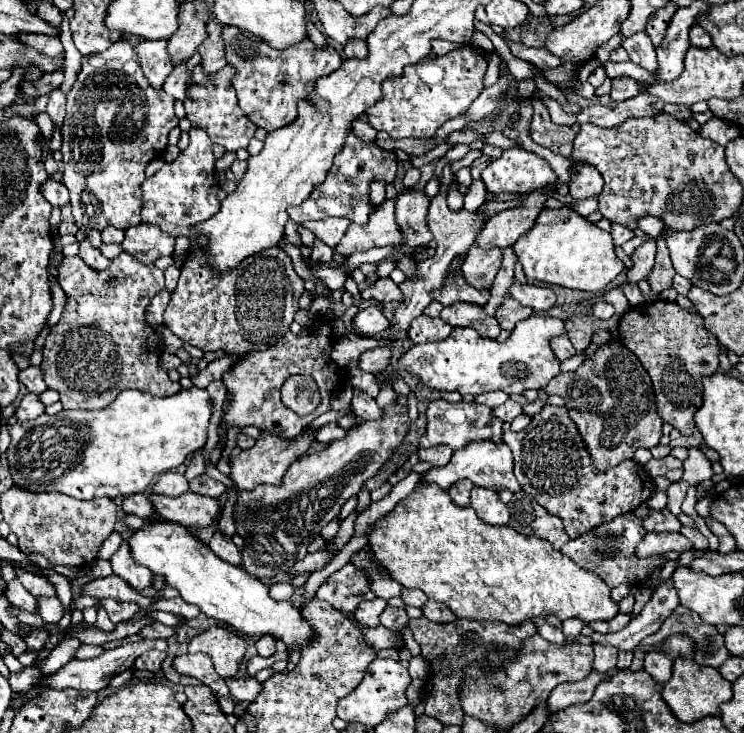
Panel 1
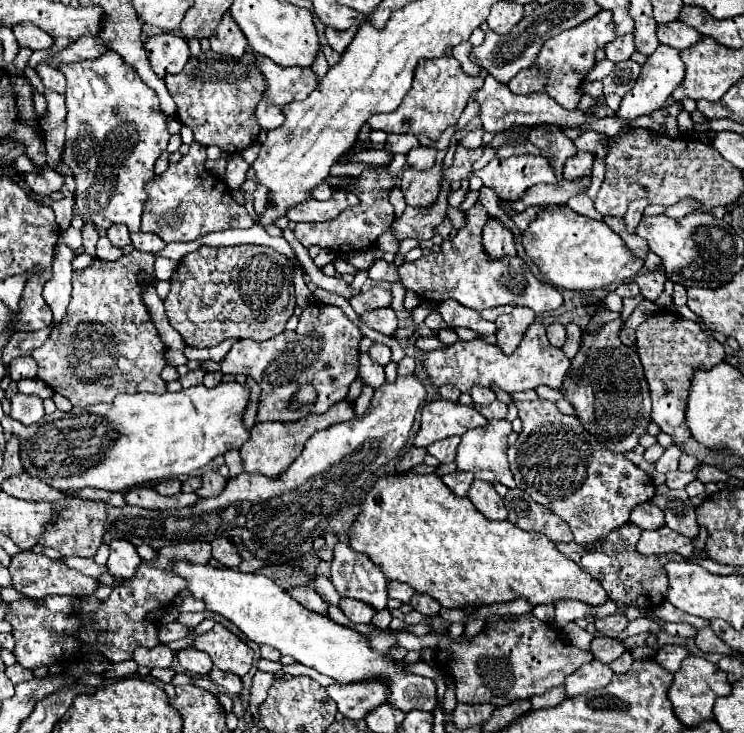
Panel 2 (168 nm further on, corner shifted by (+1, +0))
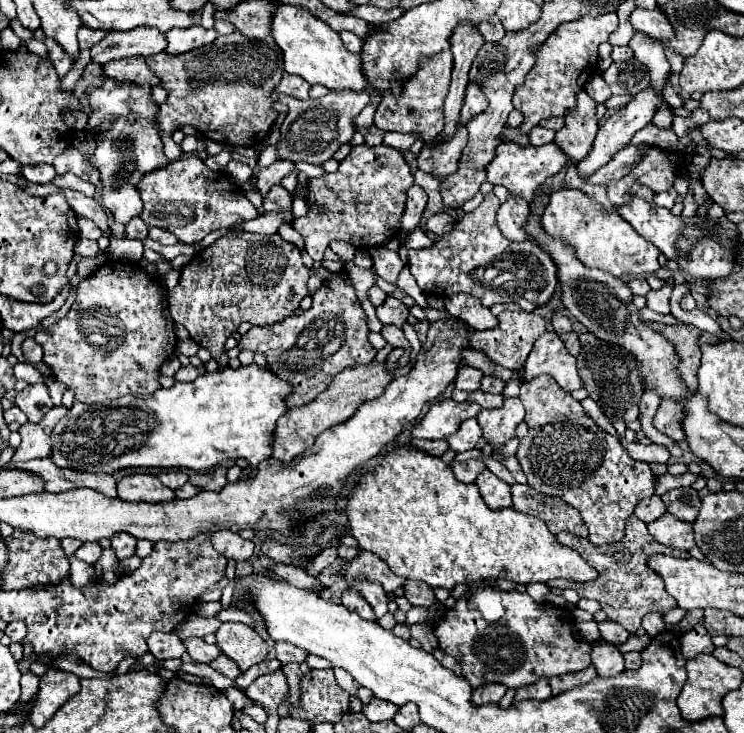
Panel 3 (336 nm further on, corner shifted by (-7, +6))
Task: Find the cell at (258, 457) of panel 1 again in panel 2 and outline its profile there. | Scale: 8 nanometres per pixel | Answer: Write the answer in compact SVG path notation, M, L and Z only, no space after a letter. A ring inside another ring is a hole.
M341 399L341 403L329 407L329 411L321 413L321 415L309 415L305 419L299 419L297 423L255 423L255 427L251 429L251 437L249 441L241 447L241 459L243 459L243 467L247 473L263 473L267 477L277 477L281 475L281 471L285 471L297 457L299 453L303 451L303 445L305 441L315 433L315 431L321 431L321 429L327 429L335 423L343 423L343 421L349 421L355 417L355 409L353 405L347 401L347 399Z

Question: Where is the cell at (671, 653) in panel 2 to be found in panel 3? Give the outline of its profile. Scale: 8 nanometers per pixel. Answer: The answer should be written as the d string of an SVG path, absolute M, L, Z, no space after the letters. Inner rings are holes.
M695 625L691 631L681 635L681 655L685 659L693 659L697 653L711 653L713 649L711 635L703 625Z

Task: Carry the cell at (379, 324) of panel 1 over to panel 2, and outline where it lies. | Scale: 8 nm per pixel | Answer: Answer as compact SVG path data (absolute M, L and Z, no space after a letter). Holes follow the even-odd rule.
M383 307L383 309L375 309L375 311L367 311L361 315L361 321L371 327L371 329L377 329L385 335L395 335L397 331L397 315L391 307Z

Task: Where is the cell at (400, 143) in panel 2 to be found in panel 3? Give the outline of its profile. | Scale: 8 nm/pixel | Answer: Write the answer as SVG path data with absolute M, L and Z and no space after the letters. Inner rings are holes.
M355 145L351 153L341 161L337 173L325 173L319 179L309 181L309 201L325 205L325 213L307 213L293 221L293 227L303 235L305 249L313 261L323 261L323 251L331 241L345 241L357 249L369 249L383 245L399 231L399 221L405 207L405 191L414 183L410 167L403 153L387 145Z

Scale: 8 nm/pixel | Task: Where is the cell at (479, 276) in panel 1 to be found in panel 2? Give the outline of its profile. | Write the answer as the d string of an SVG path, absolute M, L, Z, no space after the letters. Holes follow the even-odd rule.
M489 219L483 227L483 245L491 259L513 257L517 253L513 233L499 219Z

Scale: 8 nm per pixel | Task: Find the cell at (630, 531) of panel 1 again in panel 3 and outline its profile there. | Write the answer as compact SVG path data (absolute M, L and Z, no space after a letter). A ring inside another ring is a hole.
M635 515L629 517L627 521L627 529L625 529L625 537L617 543L609 543L609 545L593 545L589 539L579 539L575 535L571 535L569 531L561 531L557 533L559 543L565 543L567 547L575 549L591 567L595 567L601 575L597 581L589 581L587 583L572 583L566 579L553 579L548 581L548 585L565 590L567 588L574 589L585 599L595 599L601 603L603 611L607 613L609 621L615 621L619 625L623 625L623 629L627 629L629 633L635 633L641 627L641 619L645 613L649 611L657 611L657 613L665 613L671 607L675 607L677 603L673 601L673 597L667 593L663 579L649 567L649 557L655 553L665 553L665 555L673 555L673 557L681 557L681 559L689 559L689 551L679 551L673 547L665 547L657 541L653 541L653 537L647 531L647 525L643 521L639 521Z

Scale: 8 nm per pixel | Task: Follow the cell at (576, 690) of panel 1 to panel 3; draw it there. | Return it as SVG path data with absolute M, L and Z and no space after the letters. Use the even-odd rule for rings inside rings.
M593 643L591 665L597 669L597 677L615 677L623 671L623 655L609 643Z

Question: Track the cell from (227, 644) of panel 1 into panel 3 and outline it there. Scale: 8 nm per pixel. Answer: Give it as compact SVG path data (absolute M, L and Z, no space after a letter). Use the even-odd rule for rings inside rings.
M223 623L215 631L215 637L219 649L233 659L241 671L261 663L267 655L265 641L245 623Z

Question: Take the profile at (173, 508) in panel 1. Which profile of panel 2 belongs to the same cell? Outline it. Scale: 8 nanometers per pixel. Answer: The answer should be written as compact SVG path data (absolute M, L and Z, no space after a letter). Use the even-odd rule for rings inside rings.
M131 487L123 497L129 505L137 505L145 509L179 509L179 507L193 505L199 499L195 493L187 493L187 495L179 493L173 497L161 497L151 487Z

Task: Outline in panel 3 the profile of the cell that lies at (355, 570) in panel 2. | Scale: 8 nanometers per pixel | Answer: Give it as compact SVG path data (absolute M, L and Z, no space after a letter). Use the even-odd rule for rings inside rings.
M349 579L349 585L353 589L357 589L365 599L367 603L373 607L375 611L375 617L381 619L385 613L387 613L387 603L389 603L389 597L387 593L383 591L383 587L379 583L371 583L371 581L361 581L361 579Z

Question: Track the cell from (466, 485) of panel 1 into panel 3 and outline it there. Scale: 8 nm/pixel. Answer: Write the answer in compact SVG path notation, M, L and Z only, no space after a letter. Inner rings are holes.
M469 459L469 461L453 461L451 469L457 477L457 481L461 483L473 483L477 479L477 475L485 469L485 463L481 459Z

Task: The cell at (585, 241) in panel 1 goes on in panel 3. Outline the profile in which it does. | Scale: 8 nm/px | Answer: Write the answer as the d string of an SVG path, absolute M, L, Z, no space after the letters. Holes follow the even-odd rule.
M561 189L551 193L551 201L545 207L545 213L541 217L543 231L559 239L563 245L571 247L577 255L577 259L585 267L595 267L601 271L607 271L615 277L635 277L645 273L655 273L659 269L659 249L655 245L649 245L645 239L637 237L633 233L633 227L619 217L617 213L605 213L599 203L589 199L583 191L577 189Z

